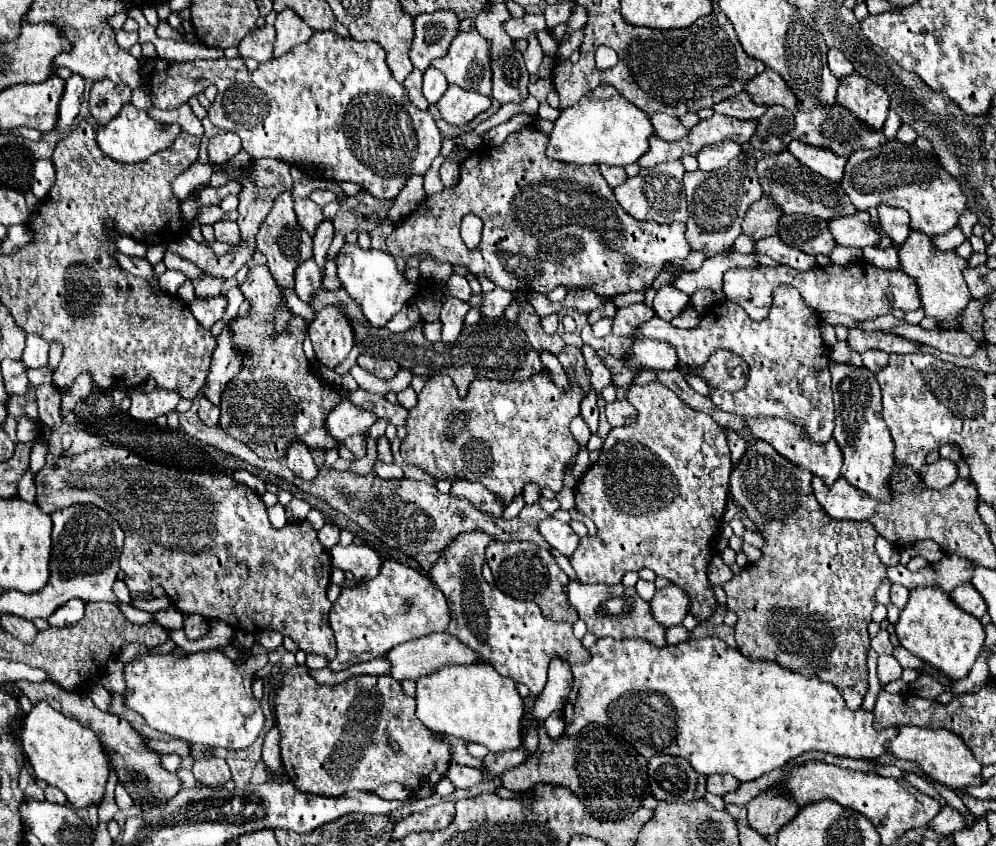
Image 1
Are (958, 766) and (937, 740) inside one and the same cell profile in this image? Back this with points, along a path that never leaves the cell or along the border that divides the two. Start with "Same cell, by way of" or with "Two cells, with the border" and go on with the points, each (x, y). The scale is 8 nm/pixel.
Same cell, by way of (945, 752)

